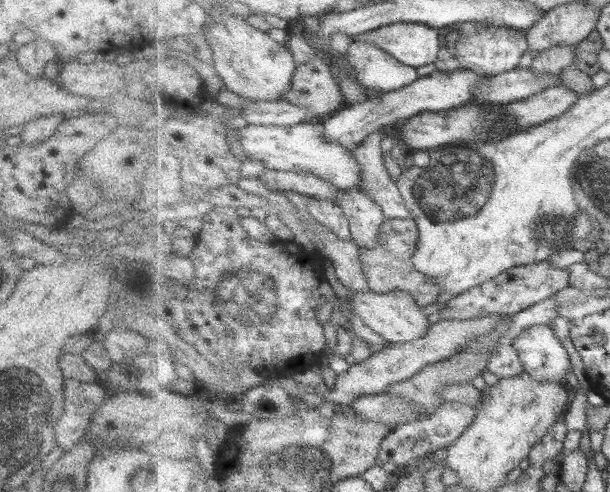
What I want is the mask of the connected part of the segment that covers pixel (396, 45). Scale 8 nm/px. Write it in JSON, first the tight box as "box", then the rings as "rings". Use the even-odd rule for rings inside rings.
{"box":[353,22,442,67],"rings":[[[415,22],[391,24],[353,39],[378,45],[410,67],[436,64],[442,51],[439,29]]]}

